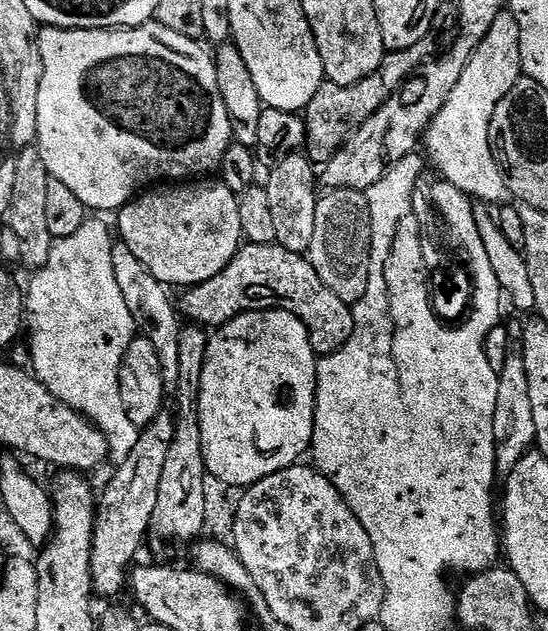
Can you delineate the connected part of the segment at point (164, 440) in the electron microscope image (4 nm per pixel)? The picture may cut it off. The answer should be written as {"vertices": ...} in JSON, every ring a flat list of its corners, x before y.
{"vertices":[[161,410,158,416,144,428,135,441,135,449,131,449,131,457,127,461,116,464,113,476,105,487,105,492,100,492,97,504,97,513,93,521,93,548,91,549,91,577,93,589,98,596,117,595,121,590,126,590,127,580,131,575,137,554,145,543,145,534,150,534,153,525,155,504,159,502,159,481,163,477,163,465,167,465,167,449,171,449,171,441,175,437,175,419,168,410]]}

